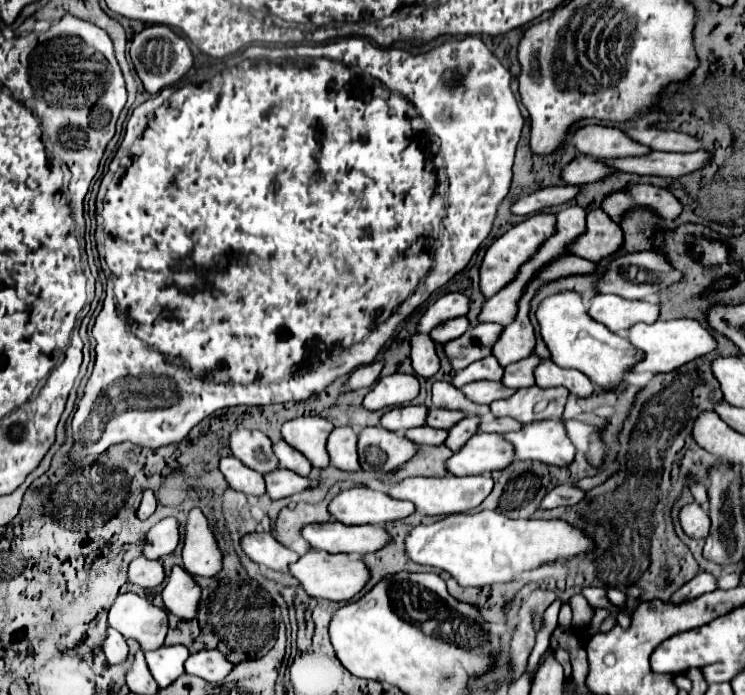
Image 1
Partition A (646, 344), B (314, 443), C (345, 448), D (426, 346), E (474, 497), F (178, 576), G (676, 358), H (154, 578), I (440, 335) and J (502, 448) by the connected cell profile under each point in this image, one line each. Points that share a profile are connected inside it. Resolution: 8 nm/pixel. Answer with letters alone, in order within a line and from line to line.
A G
B
C
D
E
F
H
I
J

